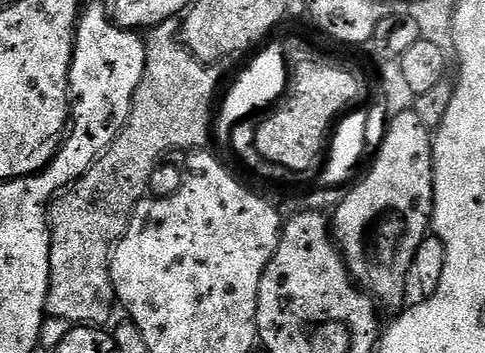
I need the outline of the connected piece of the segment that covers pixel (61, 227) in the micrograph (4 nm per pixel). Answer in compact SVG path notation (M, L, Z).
M177 16L168 18L154 28L149 29L145 33L144 39L146 41L146 69L144 70L144 78L134 95L128 122L123 126L120 135L114 139L113 146L104 155L100 156L98 161L75 184L69 185L61 193L60 198L55 199L51 203L48 213L50 222L50 293L46 299L46 312L61 320L67 320L71 326L106 326L106 323L110 320L110 315L114 312L114 308L116 309L114 283L110 277L110 257L114 254L114 247L118 245L118 241L122 239L122 235L126 232L126 227L130 225L130 217L134 214L134 207L147 195L154 169L163 161L163 158L169 157L166 156L169 152L186 152L189 148L202 150L207 147L206 143L209 142L210 136L212 140L212 114L210 118L210 107L214 104L214 95L217 94L218 83L222 80L222 72L218 69L221 67L207 66L190 53L185 44L182 43L182 20Z

